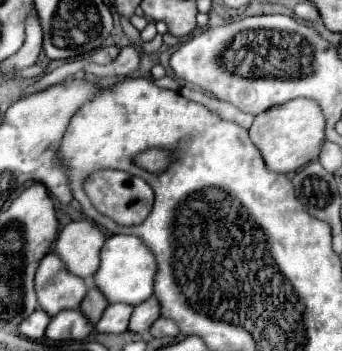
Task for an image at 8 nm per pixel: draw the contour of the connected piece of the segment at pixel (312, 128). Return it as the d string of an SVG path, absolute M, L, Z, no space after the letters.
M292 99L280 107L272 107L256 115L250 127L250 139L260 149L270 171L290 173L318 159L324 145L324 127L326 119L318 103L312 99Z

